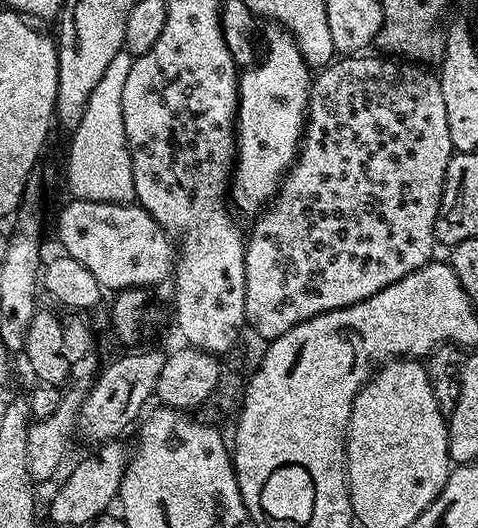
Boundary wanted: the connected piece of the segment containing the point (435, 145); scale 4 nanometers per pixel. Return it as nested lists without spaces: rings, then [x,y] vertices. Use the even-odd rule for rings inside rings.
[[[374,54],[348,55],[346,58],[336,59],[334,62],[327,65],[318,73],[319,76],[310,81],[309,87],[311,97],[307,100],[307,122],[303,129],[303,139],[299,146],[299,155],[295,157],[295,163],[291,165],[291,169],[287,171],[283,177],[282,184],[279,185],[279,192],[275,199],[258,213],[255,225],[251,228],[251,236],[245,240],[245,314],[247,315],[247,324],[259,336],[264,336],[264,341],[270,342],[278,338],[281,334],[285,334],[289,330],[293,330],[293,326],[297,326],[301,322],[305,322],[309,318],[313,318],[317,314],[325,314],[329,310],[337,310],[345,306],[353,306],[357,302],[361,302],[365,298],[369,298],[373,294],[377,294],[381,290],[385,290],[385,286],[393,286],[393,282],[397,282],[401,278],[405,278],[405,274],[413,274],[413,270],[417,270],[421,266],[432,263],[431,256],[437,249],[437,241],[435,239],[435,219],[439,213],[439,199],[443,193],[443,179],[447,173],[447,167],[453,155],[451,139],[449,138],[449,118],[445,118],[445,98],[441,94],[441,82],[438,75],[434,71],[422,72],[422,67],[416,66],[411,62],[396,62],[391,58],[384,58],[382,55]]]

